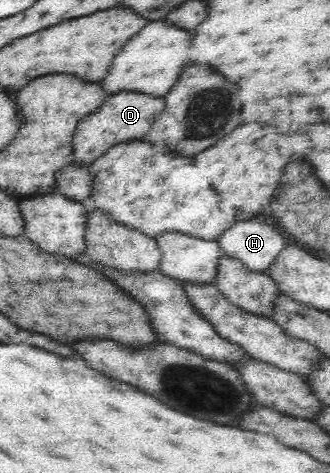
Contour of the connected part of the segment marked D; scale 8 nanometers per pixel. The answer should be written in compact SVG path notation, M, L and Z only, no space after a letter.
M117 92L109 96L99 110L83 118L77 126L75 138L73 138L74 163L82 166L91 165L111 146L123 140L144 137L155 122L154 118L163 112L163 108L165 108L163 98L145 96L137 92Z

